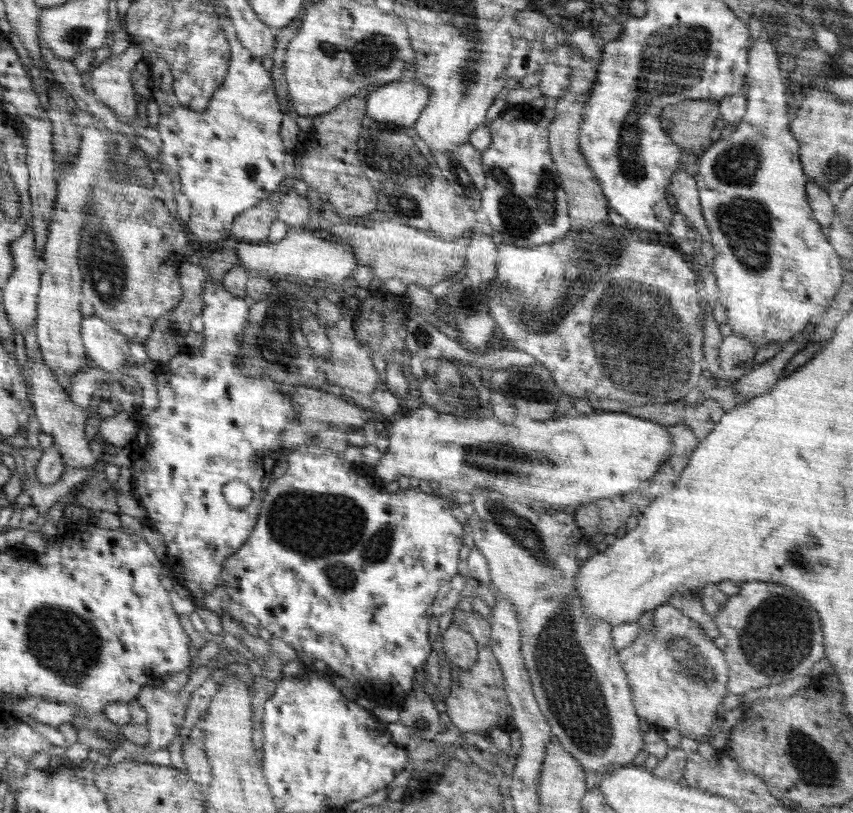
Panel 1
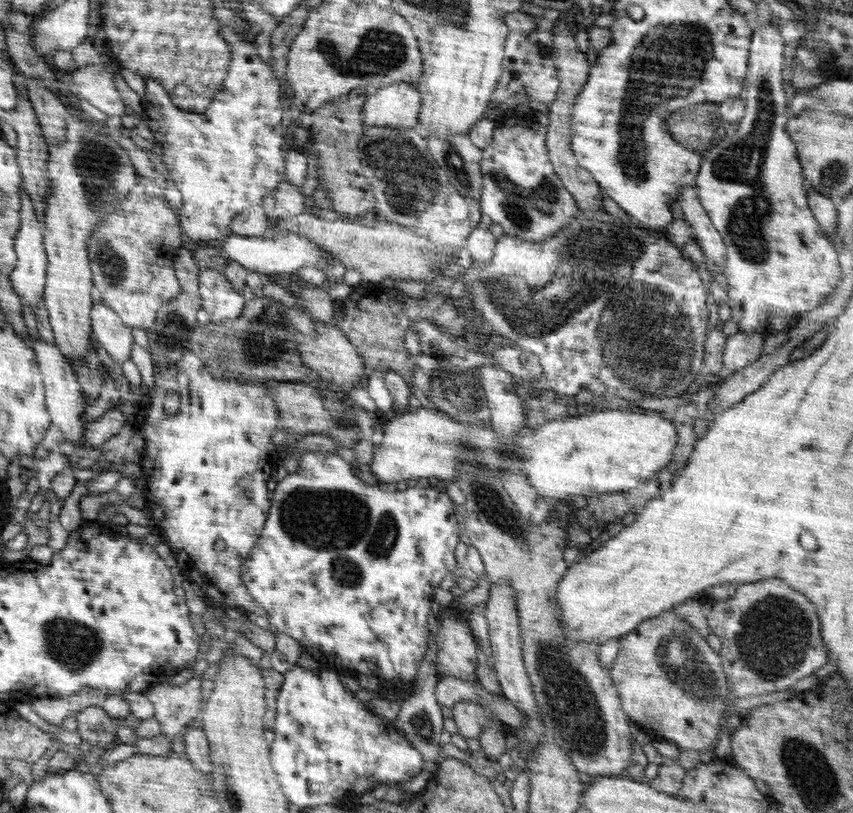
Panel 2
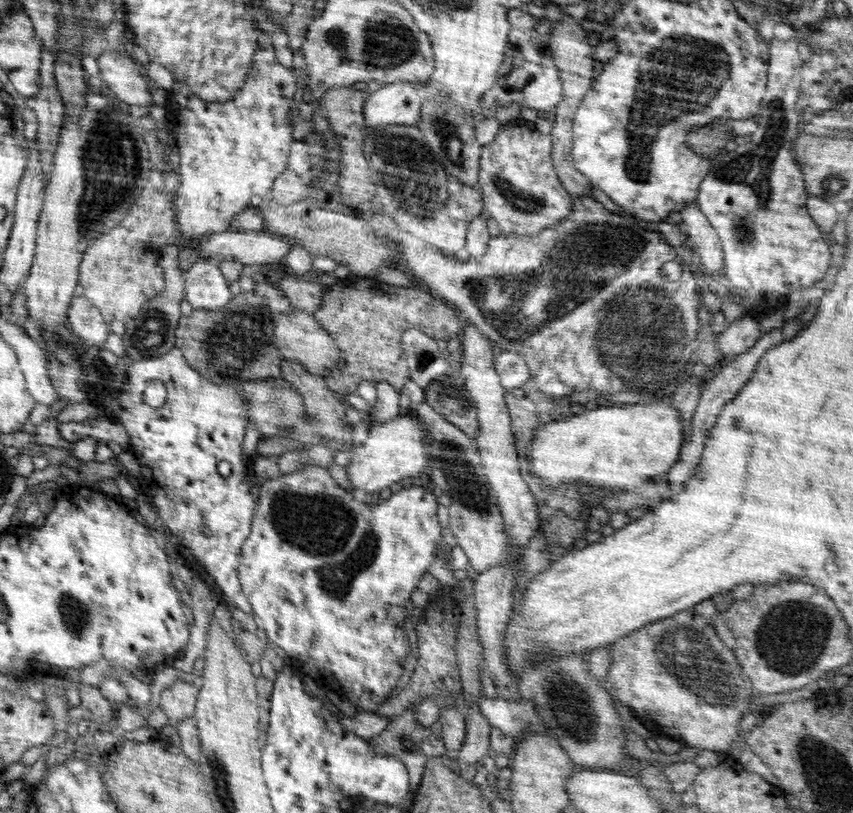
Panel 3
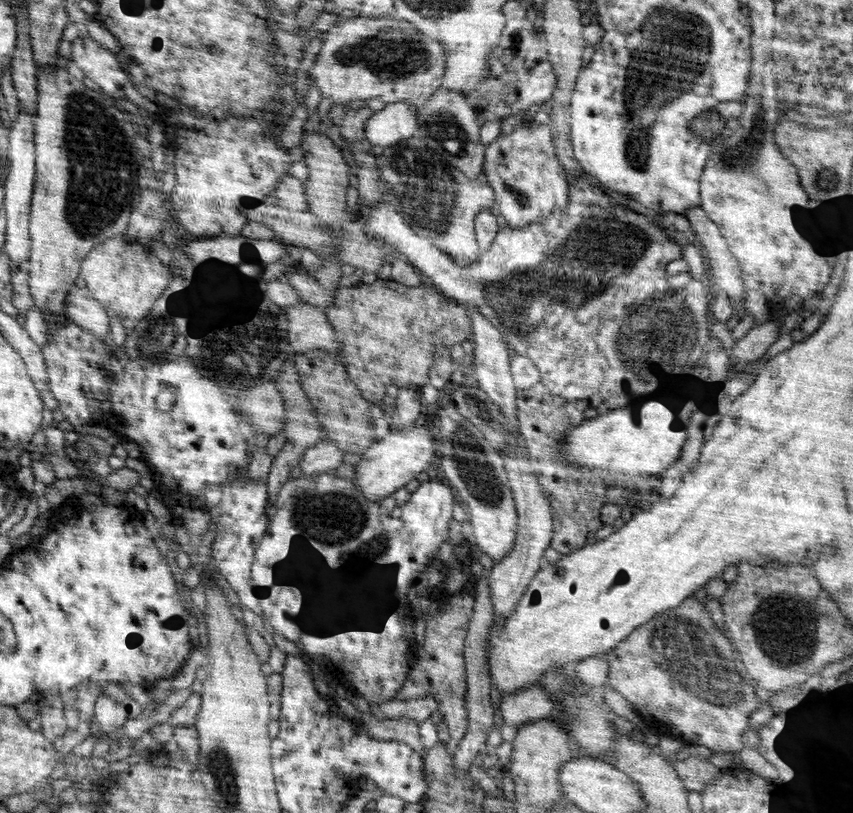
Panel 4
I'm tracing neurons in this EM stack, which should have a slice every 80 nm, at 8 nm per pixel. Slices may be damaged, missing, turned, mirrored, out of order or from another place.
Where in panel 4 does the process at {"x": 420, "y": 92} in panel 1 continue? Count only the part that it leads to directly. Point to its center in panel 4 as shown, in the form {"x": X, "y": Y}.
{"x": 399, "y": 122}

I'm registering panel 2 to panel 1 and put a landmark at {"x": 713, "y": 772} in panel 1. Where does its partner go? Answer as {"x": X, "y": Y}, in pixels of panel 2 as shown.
{"x": 710, "y": 780}

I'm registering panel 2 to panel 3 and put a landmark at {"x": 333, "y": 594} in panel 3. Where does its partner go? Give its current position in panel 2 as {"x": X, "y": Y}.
{"x": 348, "y": 584}

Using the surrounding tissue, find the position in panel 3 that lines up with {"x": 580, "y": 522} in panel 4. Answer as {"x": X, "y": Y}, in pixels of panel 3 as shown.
{"x": 568, "y": 522}

